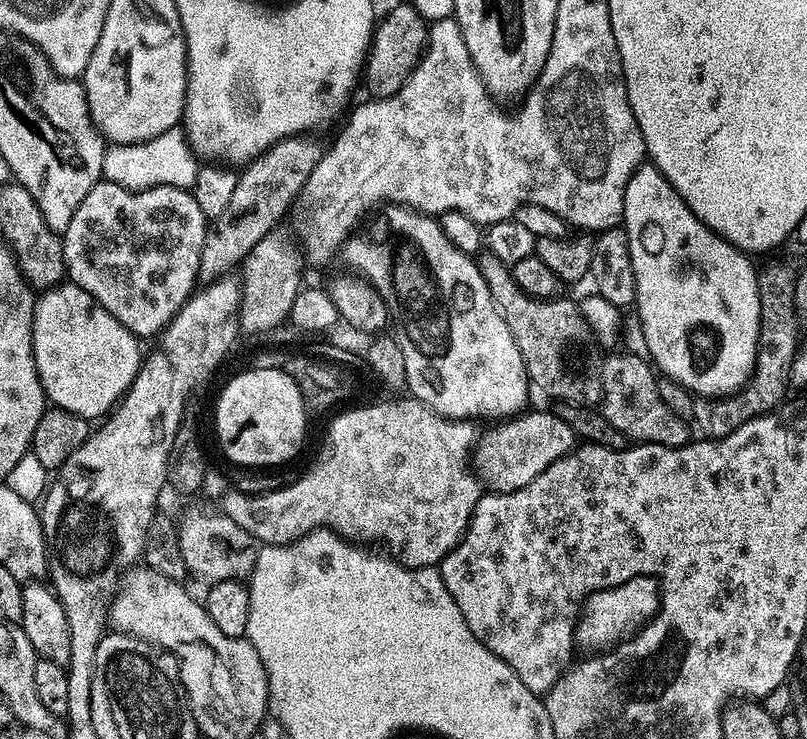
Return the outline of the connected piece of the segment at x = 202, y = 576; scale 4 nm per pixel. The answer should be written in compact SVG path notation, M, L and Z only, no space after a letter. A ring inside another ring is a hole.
M208 508L190 509L178 520L176 537L189 577L193 581L201 580L204 586L211 586L223 580L243 581L256 571L257 541L253 540L246 530L242 530L238 522L224 515L223 511L211 512Z

